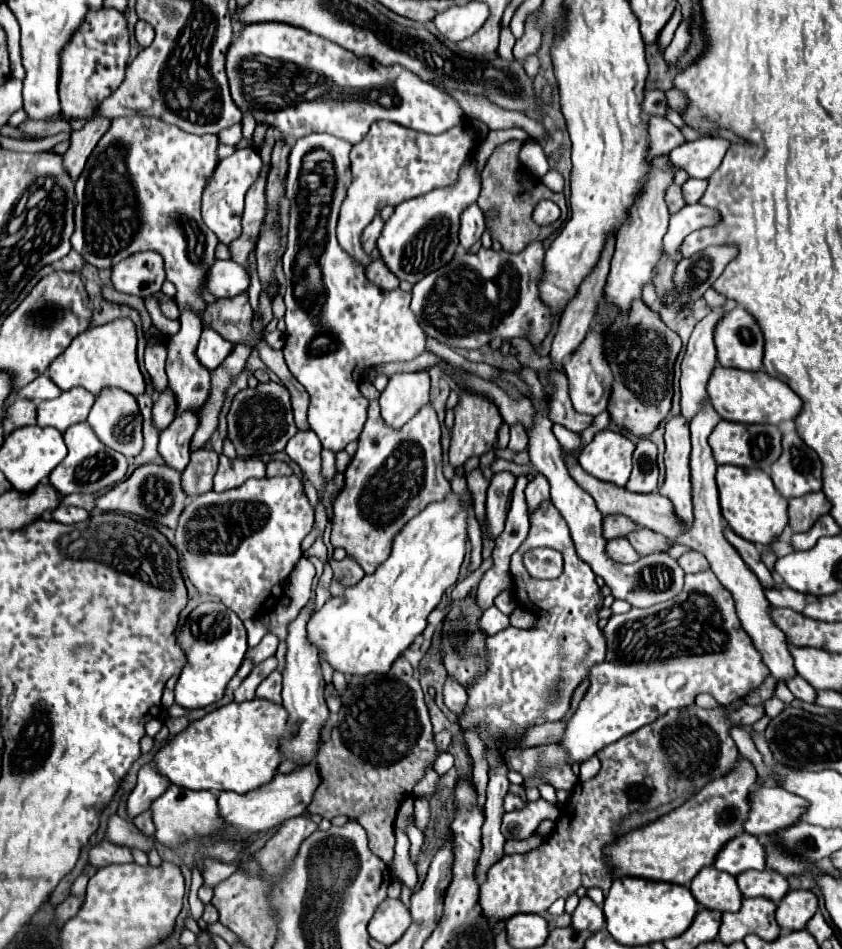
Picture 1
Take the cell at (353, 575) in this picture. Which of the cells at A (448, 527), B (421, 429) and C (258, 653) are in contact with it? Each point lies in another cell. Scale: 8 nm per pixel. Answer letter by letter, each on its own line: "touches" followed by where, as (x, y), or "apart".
A: touches (348, 587)
B: touches (357, 563)
C: apart

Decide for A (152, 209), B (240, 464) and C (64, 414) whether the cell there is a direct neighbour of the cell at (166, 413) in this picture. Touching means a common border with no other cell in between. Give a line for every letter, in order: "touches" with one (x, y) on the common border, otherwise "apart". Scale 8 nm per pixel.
A: touches (175, 398)
B: apart
C: apart

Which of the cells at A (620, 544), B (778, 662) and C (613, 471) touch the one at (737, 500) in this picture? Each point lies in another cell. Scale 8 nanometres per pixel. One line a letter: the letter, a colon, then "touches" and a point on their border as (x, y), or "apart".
A: apart
B: touches (718, 497)
C: apart

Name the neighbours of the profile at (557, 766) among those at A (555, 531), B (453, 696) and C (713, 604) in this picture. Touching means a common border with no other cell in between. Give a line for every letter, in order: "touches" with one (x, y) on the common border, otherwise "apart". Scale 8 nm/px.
A: touches (508, 750)
B: apart
C: touches (568, 752)

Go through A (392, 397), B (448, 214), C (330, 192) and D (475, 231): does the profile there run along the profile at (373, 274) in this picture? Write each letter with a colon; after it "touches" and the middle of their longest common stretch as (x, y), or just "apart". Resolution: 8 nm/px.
A: apart
B: touches (388, 266)
C: touches (378, 284)
D: apart

